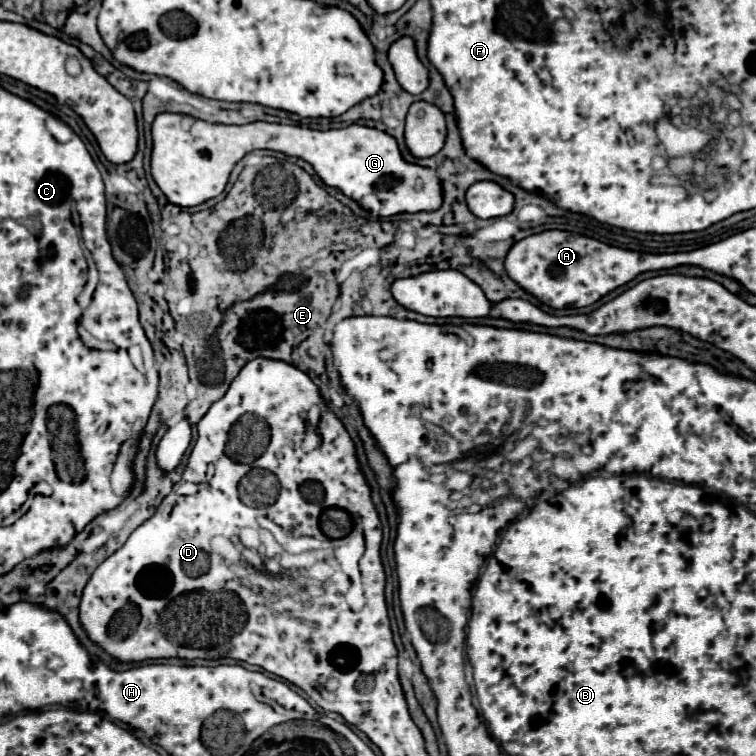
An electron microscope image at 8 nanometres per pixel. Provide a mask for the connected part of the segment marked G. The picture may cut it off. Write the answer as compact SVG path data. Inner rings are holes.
M160 113L152 125L152 139L152 177L168 201L180 207L194 207L218 197L224 191L234 165L254 149L282 151L308 161L326 185L340 189L344 195L358 201L364 209L378 217L434 211L442 205L442 185L438 185L438 173L434 173L434 169L404 161L392 135L366 125L314 131L302 125L264 121L222 125L180 113ZM418 179L422 179L420 191L416 189Z

